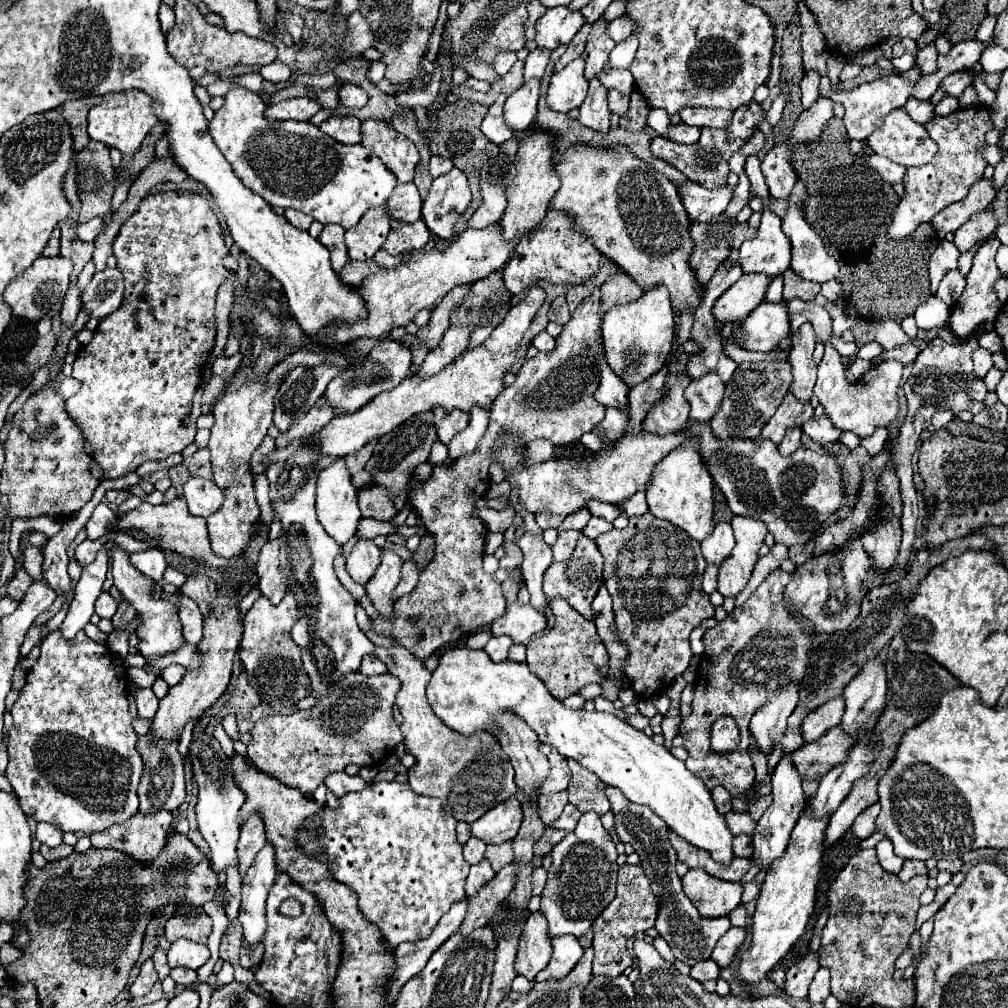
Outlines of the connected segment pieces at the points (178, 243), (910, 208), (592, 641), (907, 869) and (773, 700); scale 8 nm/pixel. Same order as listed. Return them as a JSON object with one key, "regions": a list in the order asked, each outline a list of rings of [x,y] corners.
{"regions":[[[[166,191],[166,193],[156,193],[148,195],[140,201],[138,211],[122,225],[116,241],[114,241],[114,255],[118,259],[118,269],[124,275],[126,281],[126,291],[124,291],[124,301],[122,305],[108,317],[100,321],[96,327],[96,333],[88,345],[82,345],[76,353],[74,361],[74,371],[72,377],[82,383],[80,391],[66,401],[66,411],[74,419],[74,423],[82,429],[84,439],[92,447],[92,459],[102,467],[106,479],[118,479],[122,475],[128,475],[130,471],[136,471],[142,463],[152,461],[152,459],[166,459],[174,453],[180,453],[186,445],[194,443],[196,435],[196,425],[188,421],[190,411],[192,411],[192,395],[198,389],[202,369],[206,365],[206,359],[214,347],[214,337],[216,337],[216,323],[214,323],[214,305],[216,305],[216,291],[218,287],[230,277],[230,271],[222,265],[222,257],[228,255],[228,249],[222,239],[222,229],[220,223],[210,209],[208,201],[202,199],[200,195],[194,195],[190,191]]],[[[984,107],[958,109],[946,117],[932,117],[924,127],[930,139],[938,145],[938,153],[930,163],[906,171],[904,195],[900,197],[892,213],[892,223],[886,229],[886,235],[894,241],[910,237],[920,223],[930,221],[944,207],[962,201],[968,195],[968,189],[978,179],[982,179],[986,169],[986,161],[976,155],[976,147],[984,143],[984,135],[994,129],[992,121],[988,121],[988,111]]],[[[552,599],[550,611],[554,613],[554,627],[528,643],[528,667],[556,699],[564,699],[576,689],[588,683],[600,683],[606,677],[608,651],[598,637],[594,621],[582,617],[564,599]]],[[[914,859],[904,861],[904,867],[898,873],[900,881],[910,881],[914,875],[928,875],[928,867],[924,861],[914,861]]],[[[790,683],[780,691],[770,693],[766,703],[754,713],[750,721],[750,731],[762,753],[768,753],[768,749],[772,749],[776,741],[780,741],[780,737],[784,735],[786,719],[794,711],[796,703],[798,703],[798,687],[796,683]]]]}

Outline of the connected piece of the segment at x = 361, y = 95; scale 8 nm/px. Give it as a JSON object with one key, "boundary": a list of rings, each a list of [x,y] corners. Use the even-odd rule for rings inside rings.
{"boundary":[[[344,83],[338,89],[338,99],[344,107],[352,107],[352,109],[362,109],[368,103],[368,95],[358,85],[352,83]]]}

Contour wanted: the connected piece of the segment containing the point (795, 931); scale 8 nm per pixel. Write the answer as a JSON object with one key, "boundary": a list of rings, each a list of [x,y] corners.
{"boundary":[[[804,811],[792,831],[784,855],[776,859],[774,865],[766,871],[766,879],[760,887],[756,911],[752,915],[752,929],[750,929],[752,943],[744,951],[736,971],[736,977],[746,985],[758,985],[772,971],[772,967],[790,951],[790,947],[798,941],[798,937],[806,931],[810,913],[816,903],[816,885],[818,885],[822,851],[824,851],[822,843],[824,843],[826,825],[828,825],[828,817],[814,819],[808,815],[808,811]]]}

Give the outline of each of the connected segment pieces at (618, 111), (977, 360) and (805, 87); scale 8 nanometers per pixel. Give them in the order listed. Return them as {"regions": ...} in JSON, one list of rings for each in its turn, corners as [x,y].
{"regions":[[[[610,89],[608,91],[608,107],[610,107],[610,111],[614,115],[622,117],[628,111],[628,97],[622,95],[622,93],[618,93],[616,89]]],[[[978,349],[974,353],[974,371],[976,371],[976,377],[984,379],[986,373],[990,371],[990,367],[992,367],[992,353],[986,351],[986,349]]],[[[808,71],[800,83],[802,87],[802,105],[804,109],[810,109],[816,99],[818,99],[818,83],[820,83],[820,73],[816,71]]]]}

